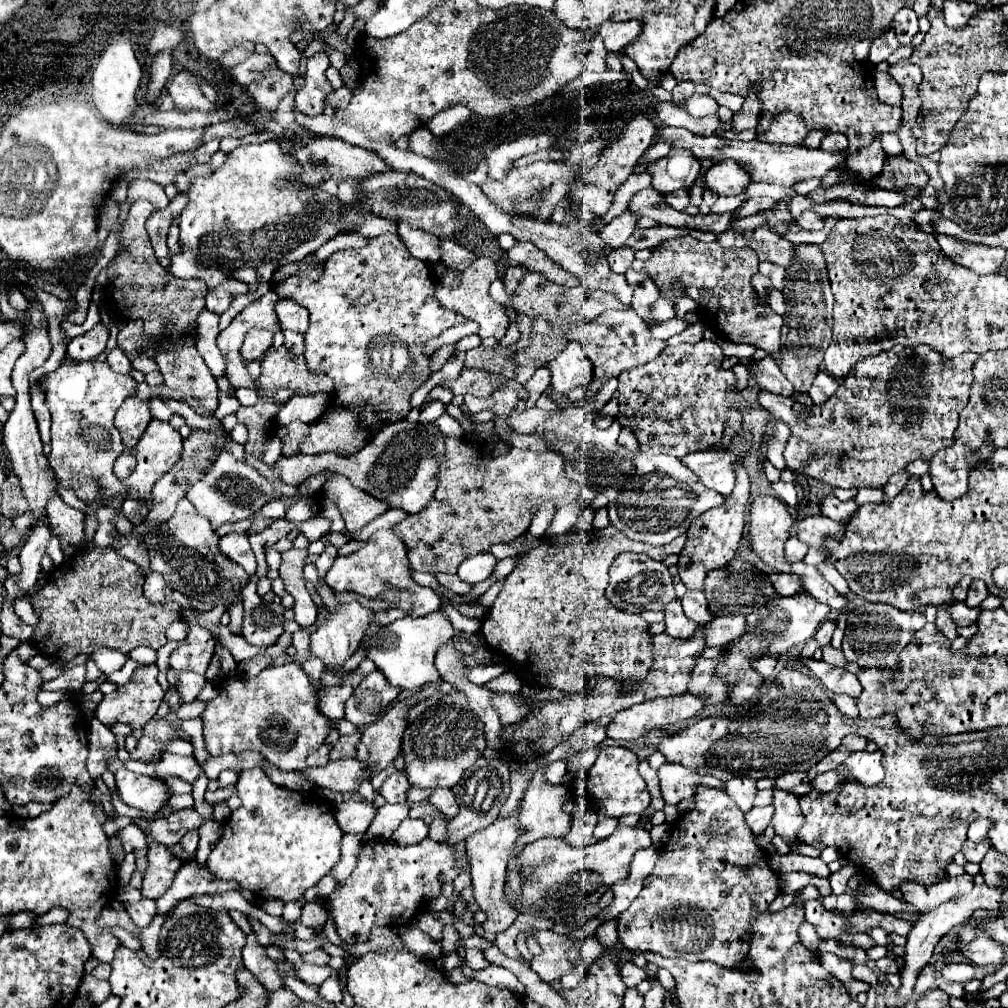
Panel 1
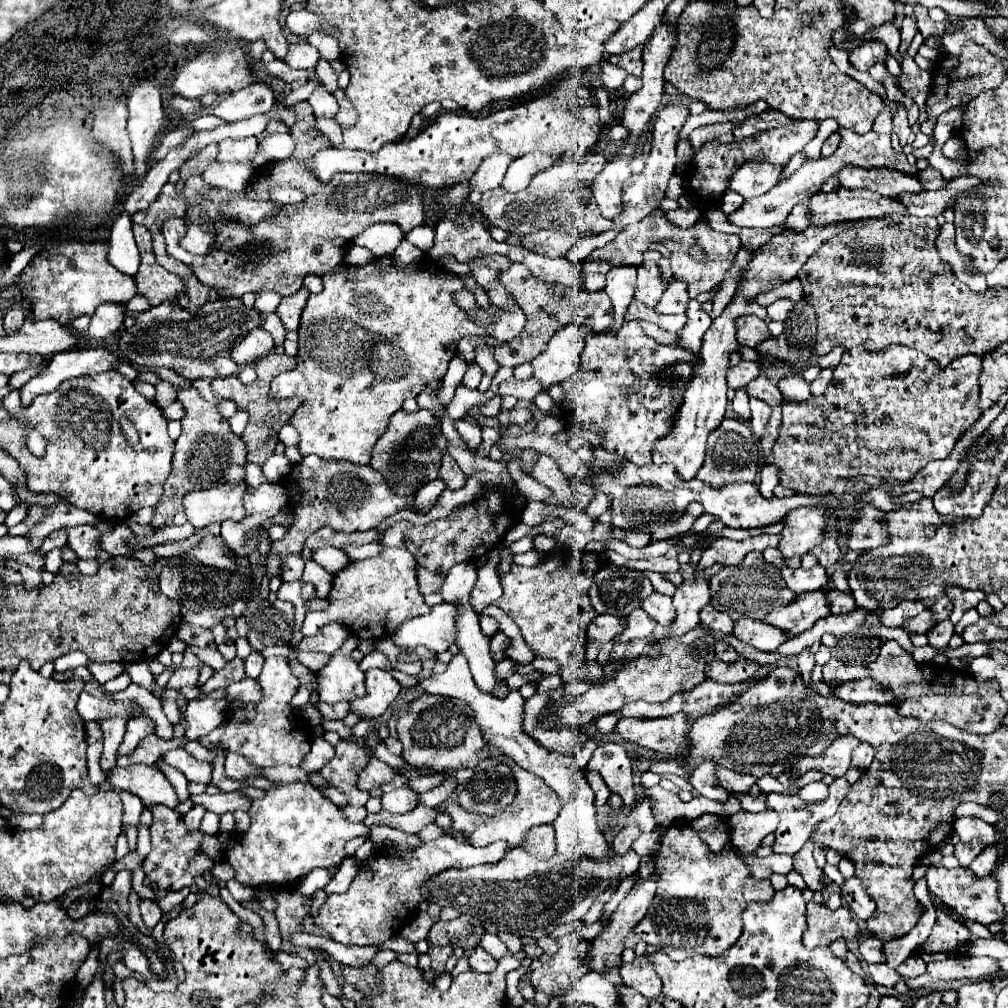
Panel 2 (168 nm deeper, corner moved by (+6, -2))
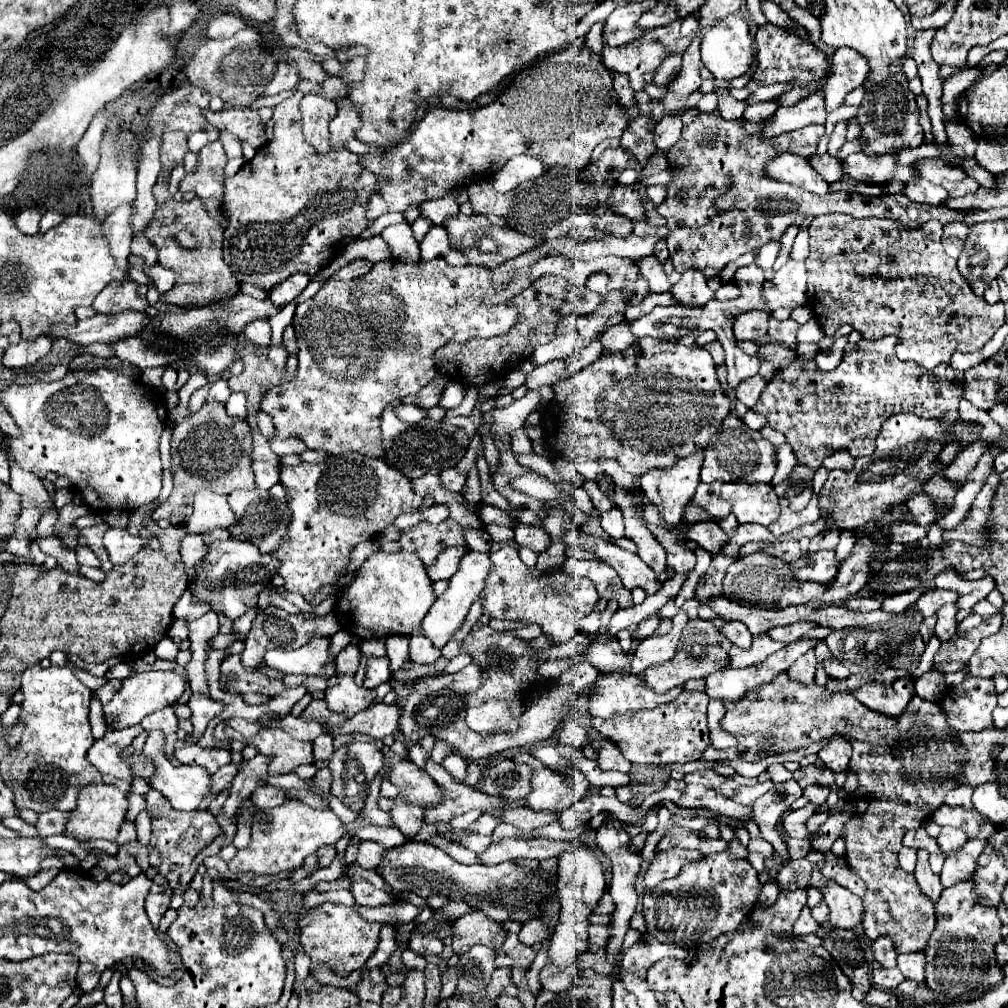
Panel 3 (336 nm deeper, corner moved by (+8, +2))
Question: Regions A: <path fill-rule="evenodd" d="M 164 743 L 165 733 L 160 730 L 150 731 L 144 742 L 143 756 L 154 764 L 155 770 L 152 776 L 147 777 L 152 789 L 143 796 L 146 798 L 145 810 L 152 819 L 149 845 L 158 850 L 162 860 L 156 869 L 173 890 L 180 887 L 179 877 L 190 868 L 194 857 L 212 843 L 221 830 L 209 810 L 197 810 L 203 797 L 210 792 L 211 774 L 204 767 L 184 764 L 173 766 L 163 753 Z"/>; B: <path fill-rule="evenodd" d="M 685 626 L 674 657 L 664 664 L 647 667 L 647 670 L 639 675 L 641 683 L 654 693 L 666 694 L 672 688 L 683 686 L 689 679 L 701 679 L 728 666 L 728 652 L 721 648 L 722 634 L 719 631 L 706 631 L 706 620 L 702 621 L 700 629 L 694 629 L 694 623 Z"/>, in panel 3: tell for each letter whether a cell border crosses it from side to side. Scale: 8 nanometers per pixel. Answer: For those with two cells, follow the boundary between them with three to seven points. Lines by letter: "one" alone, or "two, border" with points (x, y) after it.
A: two, border (152, 789), (155, 788), (176, 809), (196, 810)
B: one

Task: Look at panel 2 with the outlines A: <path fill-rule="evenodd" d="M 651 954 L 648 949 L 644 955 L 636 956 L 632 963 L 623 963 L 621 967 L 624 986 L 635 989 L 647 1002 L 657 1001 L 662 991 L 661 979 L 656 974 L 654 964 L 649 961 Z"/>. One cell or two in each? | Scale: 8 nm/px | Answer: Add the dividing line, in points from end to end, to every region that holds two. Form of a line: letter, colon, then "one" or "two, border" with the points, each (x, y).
A: one

